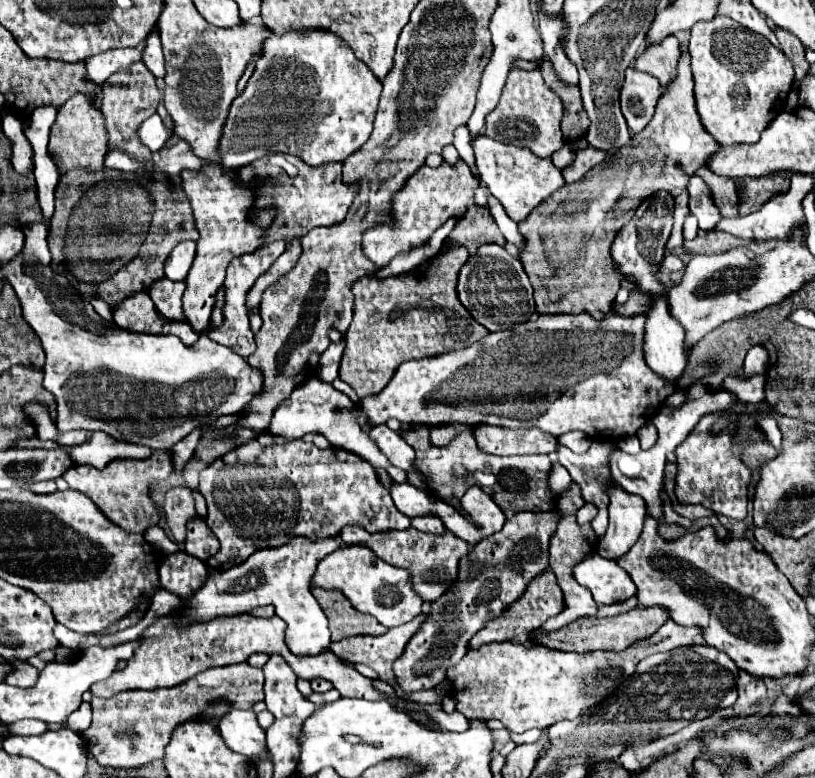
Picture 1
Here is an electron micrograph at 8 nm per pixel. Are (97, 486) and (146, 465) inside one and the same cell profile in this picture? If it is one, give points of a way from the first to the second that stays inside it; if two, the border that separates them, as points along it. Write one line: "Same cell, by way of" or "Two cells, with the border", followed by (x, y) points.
Same cell, by way of (123, 481)

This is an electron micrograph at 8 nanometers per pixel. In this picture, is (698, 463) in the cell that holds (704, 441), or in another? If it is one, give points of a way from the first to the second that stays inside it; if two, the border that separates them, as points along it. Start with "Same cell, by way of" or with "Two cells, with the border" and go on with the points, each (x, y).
Same cell, by way of (694, 450)

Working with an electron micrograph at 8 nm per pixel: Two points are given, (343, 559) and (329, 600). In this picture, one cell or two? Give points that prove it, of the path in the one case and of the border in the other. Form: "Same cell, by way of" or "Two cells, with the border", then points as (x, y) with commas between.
Two cells, with the border (311, 584), (323, 587), (324, 589), (342, 591), (352, 602), (354, 609), (373, 616), (375, 620), (378, 620), (378, 623), (389, 628)

